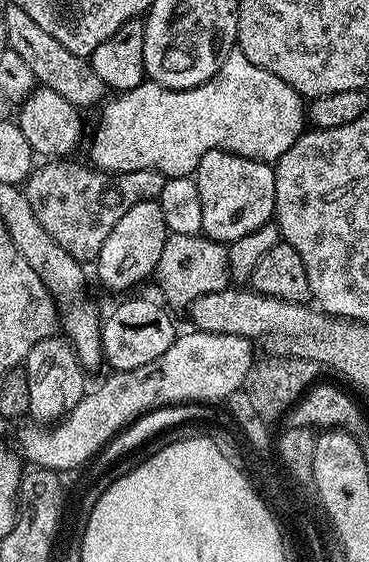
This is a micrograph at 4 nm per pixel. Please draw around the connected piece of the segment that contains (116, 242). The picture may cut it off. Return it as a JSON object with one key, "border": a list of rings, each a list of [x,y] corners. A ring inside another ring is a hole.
{"border":[[[160,200],[135,203],[135,207],[131,207],[119,223],[115,223],[111,235],[107,235],[107,240],[103,242],[95,262],[98,279],[109,289],[129,289],[144,277],[152,278],[157,272],[159,255],[163,255],[169,235]]]}

